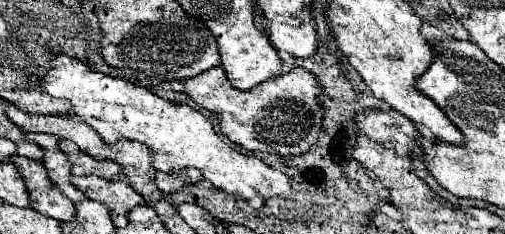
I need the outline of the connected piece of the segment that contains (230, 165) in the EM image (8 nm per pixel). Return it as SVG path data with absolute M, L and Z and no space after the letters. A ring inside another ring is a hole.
M57 54L53 60L51 60L51 66L47 68L47 74L39 74L39 86L43 92L55 96L55 98L65 98L71 102L71 112L75 116L79 116L85 124L89 124L105 144L113 144L121 138L125 140L137 140L145 146L149 146L155 156L153 156L153 168L155 170L161 170L161 172L167 172L167 174L175 174L179 172L179 168L187 168L187 166L193 166L197 170L201 170L203 178L209 180L215 188L223 190L223 192L229 192L233 196L239 196L239 198L245 198L245 200L253 200L255 196L261 198L261 200L269 200L269 198L275 198L275 196L281 196L281 194L287 194L291 190L291 180L269 168L265 162L261 162L259 158L255 156L245 156L241 152L237 152L235 148L231 148L229 142L225 142L211 126L211 122L197 110L189 108L189 106L179 106L179 104L171 104L169 100L163 100L159 96L155 96L153 92L149 92L147 88L141 88L141 86L135 86L123 78L113 78L113 76L107 76L103 72L97 72L97 70L91 70L87 64L83 64L81 60L77 58L71 58L67 54Z

